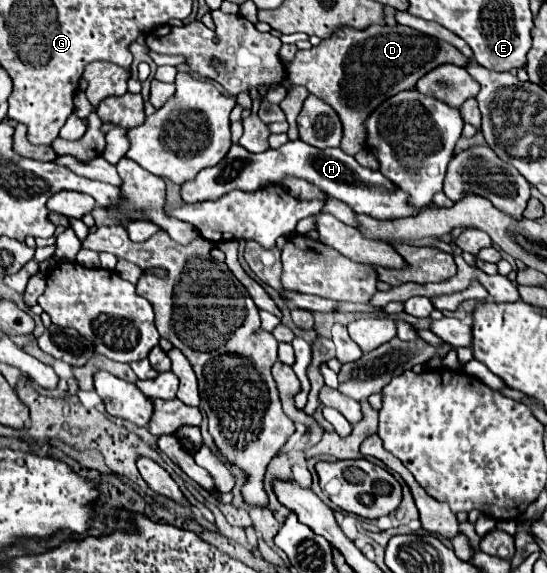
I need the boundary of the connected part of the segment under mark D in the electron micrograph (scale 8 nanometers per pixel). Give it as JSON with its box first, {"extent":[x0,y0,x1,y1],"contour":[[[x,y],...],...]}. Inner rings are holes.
{"extent":[287,25,467,155],"contour":[[[371,25],[363,31],[337,29],[333,37],[323,39],[317,47],[311,47],[309,51],[297,51],[295,59],[287,65],[287,73],[293,85],[305,85],[309,93],[317,95],[339,113],[341,121],[345,123],[341,149],[349,155],[355,155],[365,145],[365,127],[361,121],[369,109],[375,109],[393,93],[415,89],[417,79],[429,69],[443,63],[455,63],[463,67],[465,61],[467,57],[453,49],[453,45],[417,33],[415,29],[403,25]]]}

